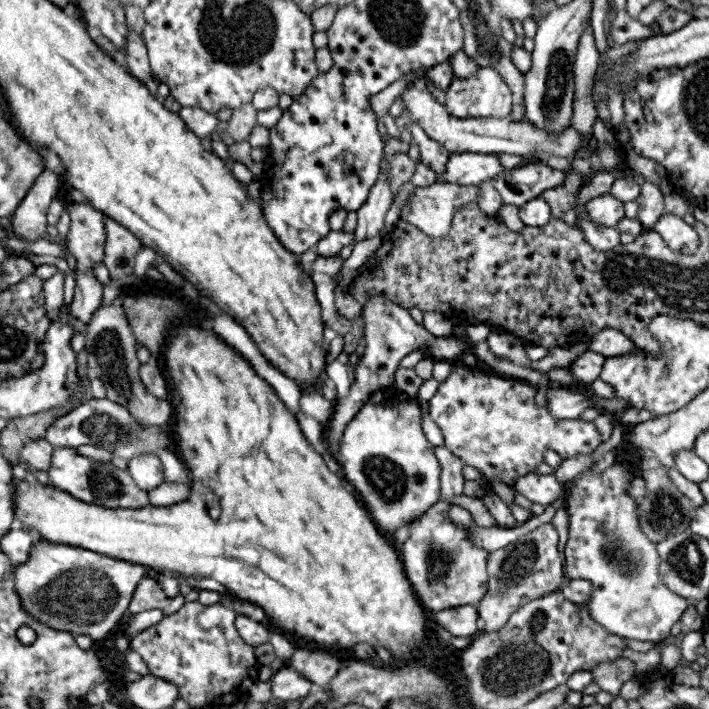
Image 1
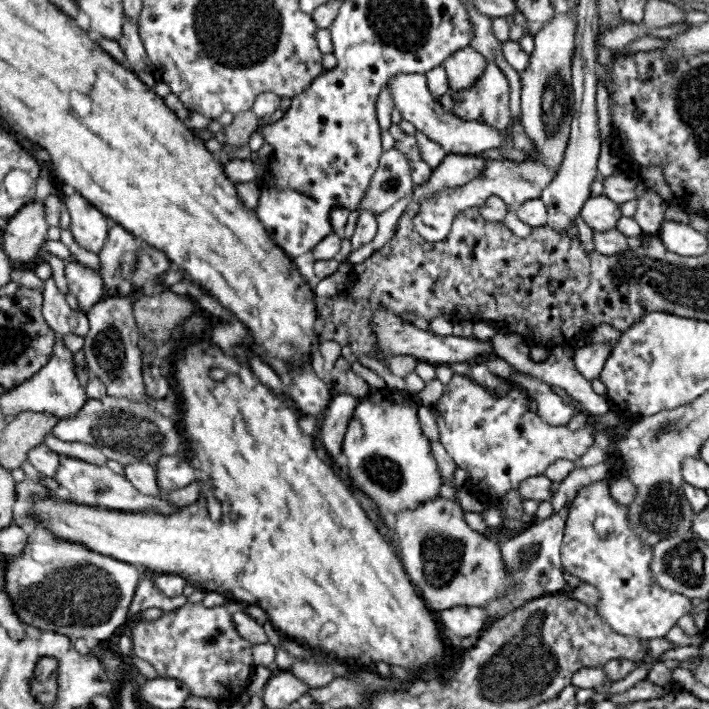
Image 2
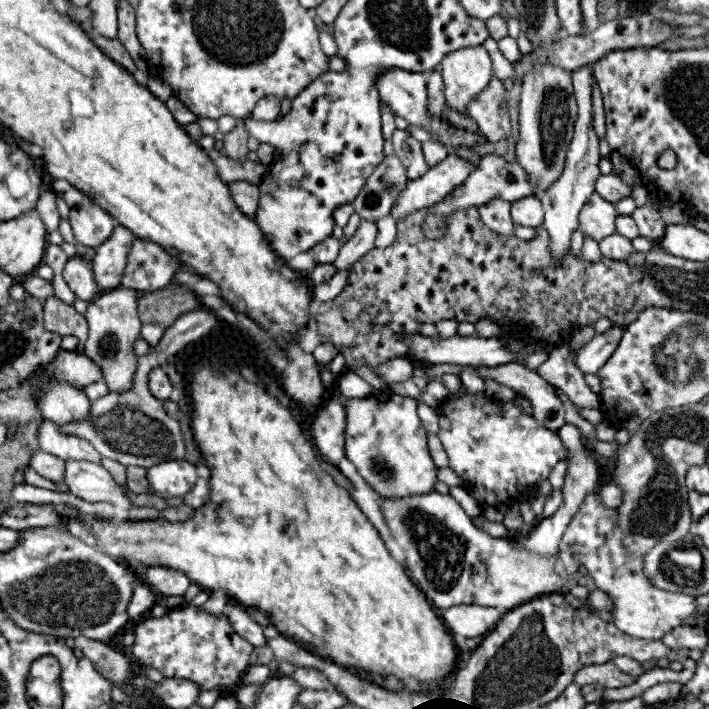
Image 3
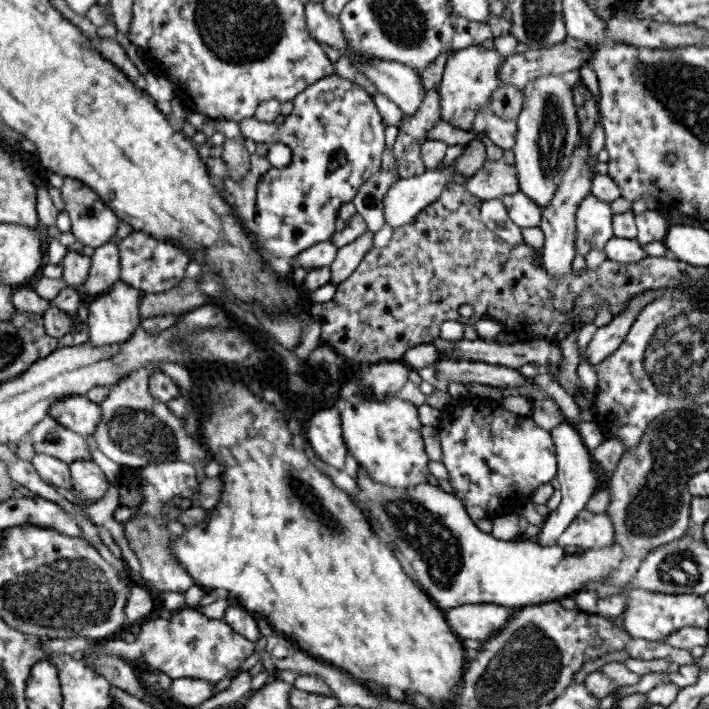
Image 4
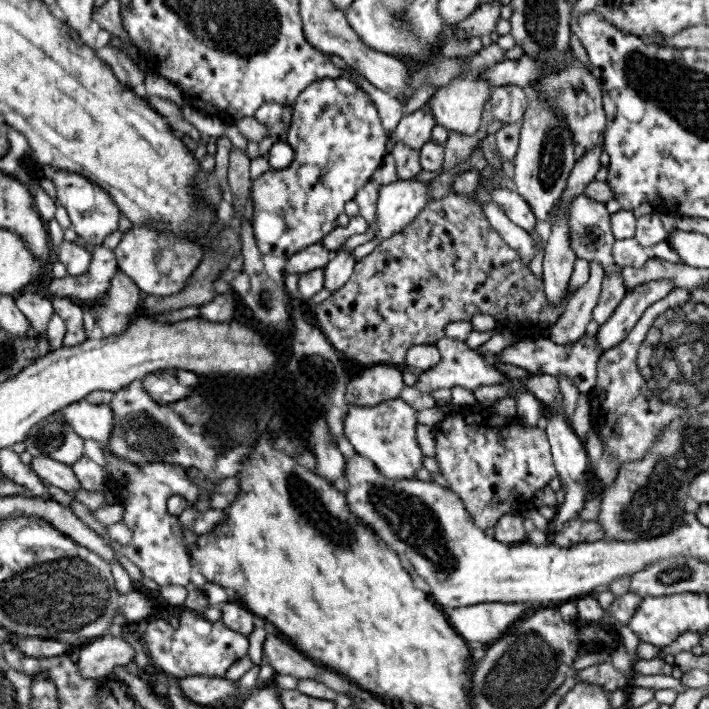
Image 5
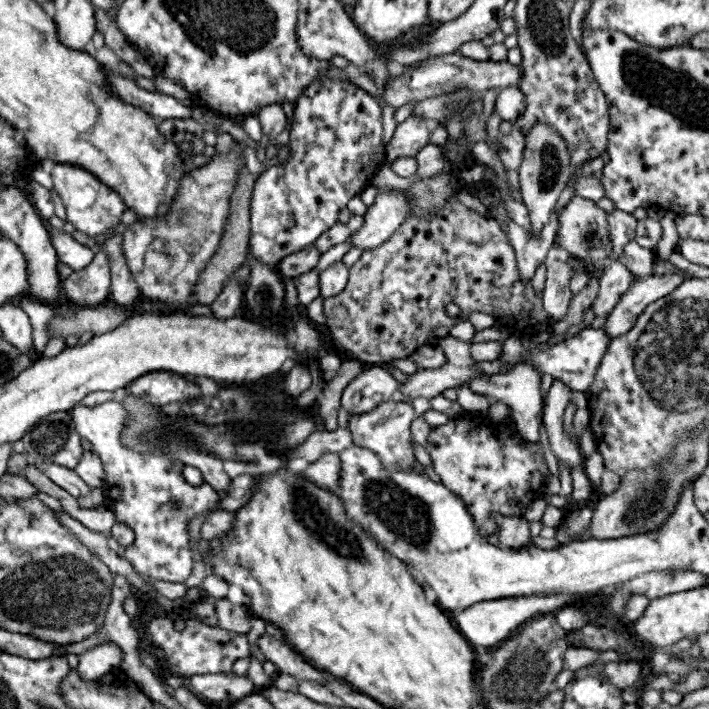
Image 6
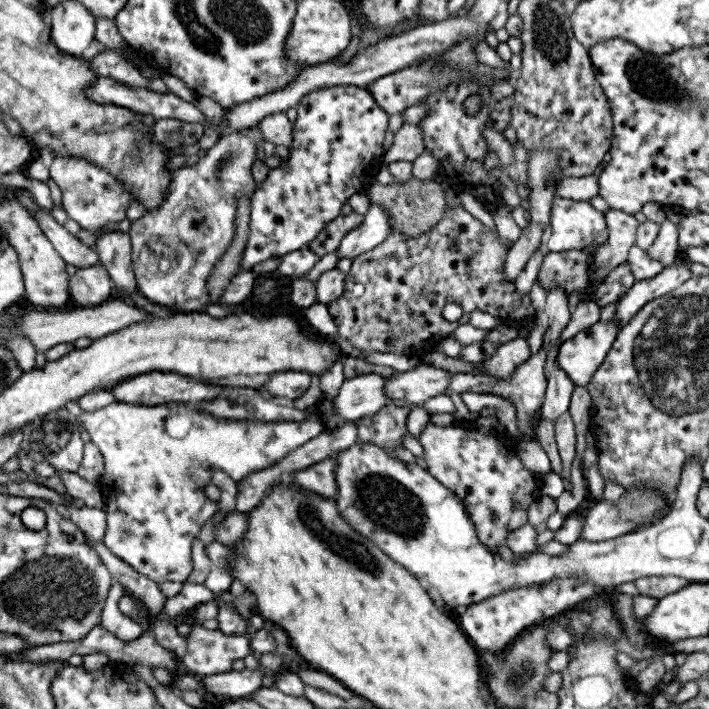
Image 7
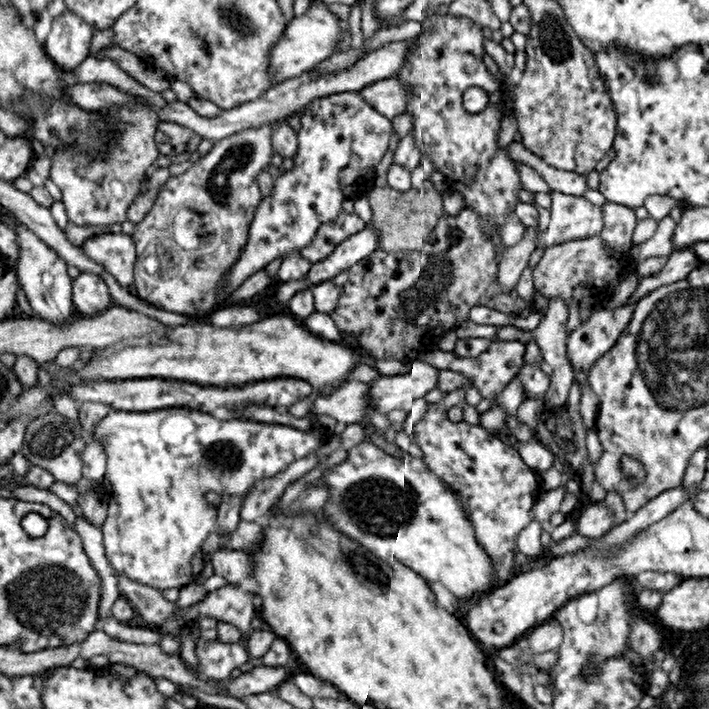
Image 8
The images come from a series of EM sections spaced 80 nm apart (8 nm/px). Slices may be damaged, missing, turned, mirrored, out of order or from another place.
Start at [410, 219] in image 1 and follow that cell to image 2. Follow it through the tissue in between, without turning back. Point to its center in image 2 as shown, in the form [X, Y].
[514, 183]

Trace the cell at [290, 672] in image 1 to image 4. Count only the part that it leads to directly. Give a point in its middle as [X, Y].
[271, 702]

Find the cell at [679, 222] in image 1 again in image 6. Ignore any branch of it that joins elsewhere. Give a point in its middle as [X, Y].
[704, 253]

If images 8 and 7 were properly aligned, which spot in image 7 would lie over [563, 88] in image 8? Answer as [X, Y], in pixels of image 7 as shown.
[562, 94]

